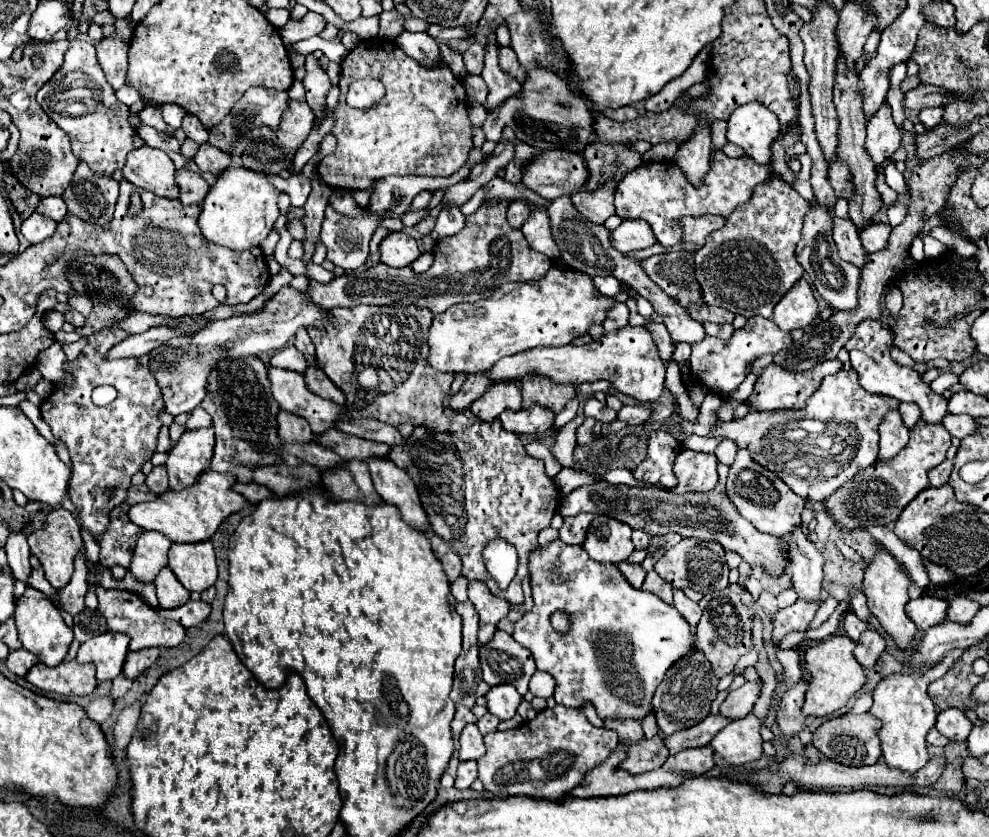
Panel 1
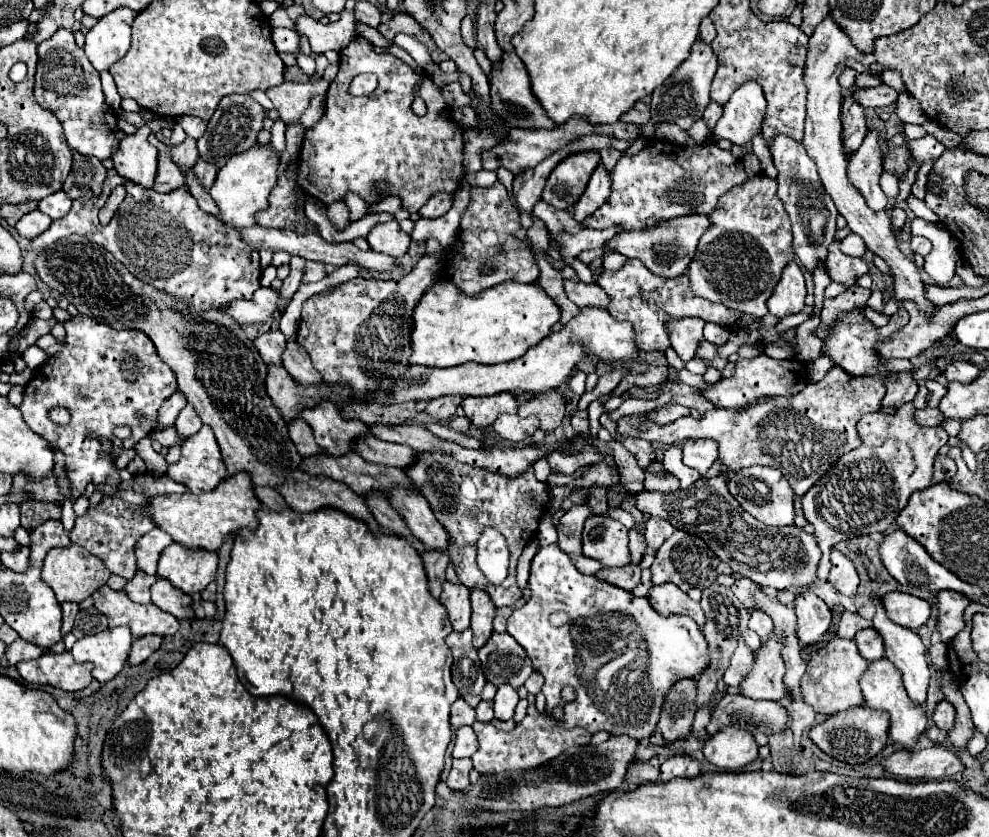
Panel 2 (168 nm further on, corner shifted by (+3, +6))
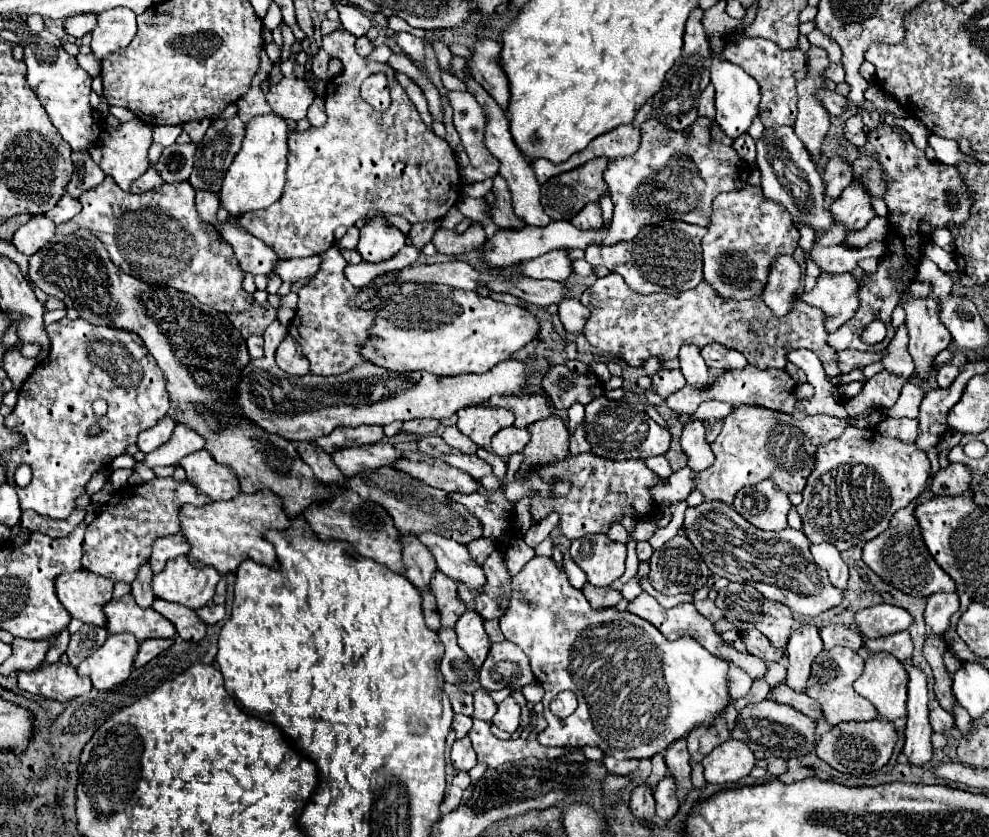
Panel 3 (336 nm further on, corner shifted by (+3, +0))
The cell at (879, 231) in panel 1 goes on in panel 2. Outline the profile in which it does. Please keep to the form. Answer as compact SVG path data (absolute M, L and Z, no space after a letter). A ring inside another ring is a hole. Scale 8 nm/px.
M849 233L843 241L841 241L841 251L843 253L847 253L847 255L851 255L851 257L863 257L863 253L865 253L865 241L859 237L859 235L855 235L855 233Z

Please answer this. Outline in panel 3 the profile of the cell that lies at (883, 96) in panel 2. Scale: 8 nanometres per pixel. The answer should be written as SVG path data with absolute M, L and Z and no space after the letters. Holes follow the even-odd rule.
M823 89L821 93L817 93L817 97L821 97L821 105L825 105L827 113L829 113L829 115L833 115L833 117L841 115L841 113L847 109L847 99L845 99L845 97L841 97L841 95L839 95L839 93L835 93L835 91Z

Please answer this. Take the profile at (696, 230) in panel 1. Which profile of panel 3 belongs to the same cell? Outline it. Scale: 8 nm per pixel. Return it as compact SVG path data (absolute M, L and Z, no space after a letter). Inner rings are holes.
M659 221L641 229L633 241L619 241L617 245L589 245L585 261L605 265L609 271L619 273L635 293L681 293L697 287L703 281L701 239L707 227L689 225L683 221Z

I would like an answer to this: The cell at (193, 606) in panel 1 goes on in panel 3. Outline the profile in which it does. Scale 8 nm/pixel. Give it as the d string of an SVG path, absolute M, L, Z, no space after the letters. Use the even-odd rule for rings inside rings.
M205 605L205 607L197 609L197 615L207 625L213 625L213 623L217 623L217 621L221 621L225 617L225 607L223 605Z

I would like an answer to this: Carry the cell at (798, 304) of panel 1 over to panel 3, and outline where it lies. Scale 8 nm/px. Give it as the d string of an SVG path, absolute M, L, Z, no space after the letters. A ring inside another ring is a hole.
M781 255L777 257L777 261L773 261L773 269L769 271L769 281L765 283L765 289L761 293L761 299L765 301L765 305L775 313L775 315L787 315L791 305L793 305L793 295L797 295L801 283L801 267L797 265L797 261L791 255Z

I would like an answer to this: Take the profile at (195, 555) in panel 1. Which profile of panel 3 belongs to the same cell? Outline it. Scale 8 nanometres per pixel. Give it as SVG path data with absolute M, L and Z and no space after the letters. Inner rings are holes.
M175 557L153 577L151 587L157 599L181 603L189 609L201 609L211 601L219 579L221 575L217 575L215 569L197 569L189 565L187 557Z

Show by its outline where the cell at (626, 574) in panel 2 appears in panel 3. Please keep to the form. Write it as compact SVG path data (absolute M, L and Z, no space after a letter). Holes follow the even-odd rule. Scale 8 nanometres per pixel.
M585 583L581 591L587 597L587 601L593 605L593 609L613 607L613 605L617 605L621 601L621 593L611 589L611 587L593 587L593 585Z

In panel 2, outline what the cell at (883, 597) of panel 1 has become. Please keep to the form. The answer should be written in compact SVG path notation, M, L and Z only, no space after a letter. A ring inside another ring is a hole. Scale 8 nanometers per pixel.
M873 597L873 603L877 607L877 613L873 617L873 627L879 631L879 635L883 637L885 641L885 657L895 663L895 667L903 673L903 683L905 683L905 689L909 693L909 697L915 701L915 703L925 703L925 697L927 697L927 683L929 683L929 667L927 667L927 661L925 661L925 645L921 643L921 637L909 629L909 627L901 627L897 623L893 623L887 615L885 615L885 605L881 603L881 597Z

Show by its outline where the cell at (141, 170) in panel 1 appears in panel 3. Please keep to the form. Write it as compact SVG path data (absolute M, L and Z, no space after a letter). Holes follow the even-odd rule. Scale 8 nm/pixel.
M131 119L127 123L121 123L113 129L103 129L99 135L99 147L101 147L101 163L99 167L103 169L105 175L113 177L115 183L123 189L129 191L129 185L133 179L139 179L147 169L149 169L149 159L147 159L147 149L153 143L153 127L145 125L139 119Z

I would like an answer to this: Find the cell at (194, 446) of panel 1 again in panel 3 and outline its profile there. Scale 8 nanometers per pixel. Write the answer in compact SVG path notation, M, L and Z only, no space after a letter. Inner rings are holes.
M205 449L183 457L179 465L187 471L187 479L213 501L229 501L241 493L233 469L217 463Z

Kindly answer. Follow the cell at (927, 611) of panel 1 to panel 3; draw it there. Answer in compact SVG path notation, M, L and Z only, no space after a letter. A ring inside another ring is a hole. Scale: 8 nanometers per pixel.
M875 605L875 607L861 609L855 615L857 631L865 639L877 639L877 637L893 635L897 631L909 629L911 623L913 623L911 615L905 609L895 607L895 605Z

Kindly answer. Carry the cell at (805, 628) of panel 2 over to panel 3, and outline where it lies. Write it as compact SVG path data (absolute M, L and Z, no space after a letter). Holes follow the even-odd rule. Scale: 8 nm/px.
M801 625L799 629L795 629L791 633L787 649L785 649L785 653L787 653L787 661L785 661L787 677L785 677L785 683L793 691L805 693L811 663L821 653L821 649L823 649L823 643L821 643L817 627Z

